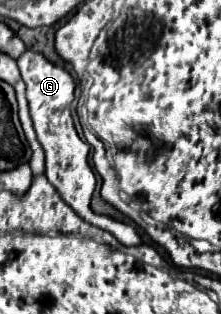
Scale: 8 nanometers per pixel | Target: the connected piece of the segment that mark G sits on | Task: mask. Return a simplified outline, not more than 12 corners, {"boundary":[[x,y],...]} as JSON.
{"boundary":[[19,60],[45,176],[83,220],[124,246],[136,229],[91,209],[89,144],[73,126],[73,76]]}

